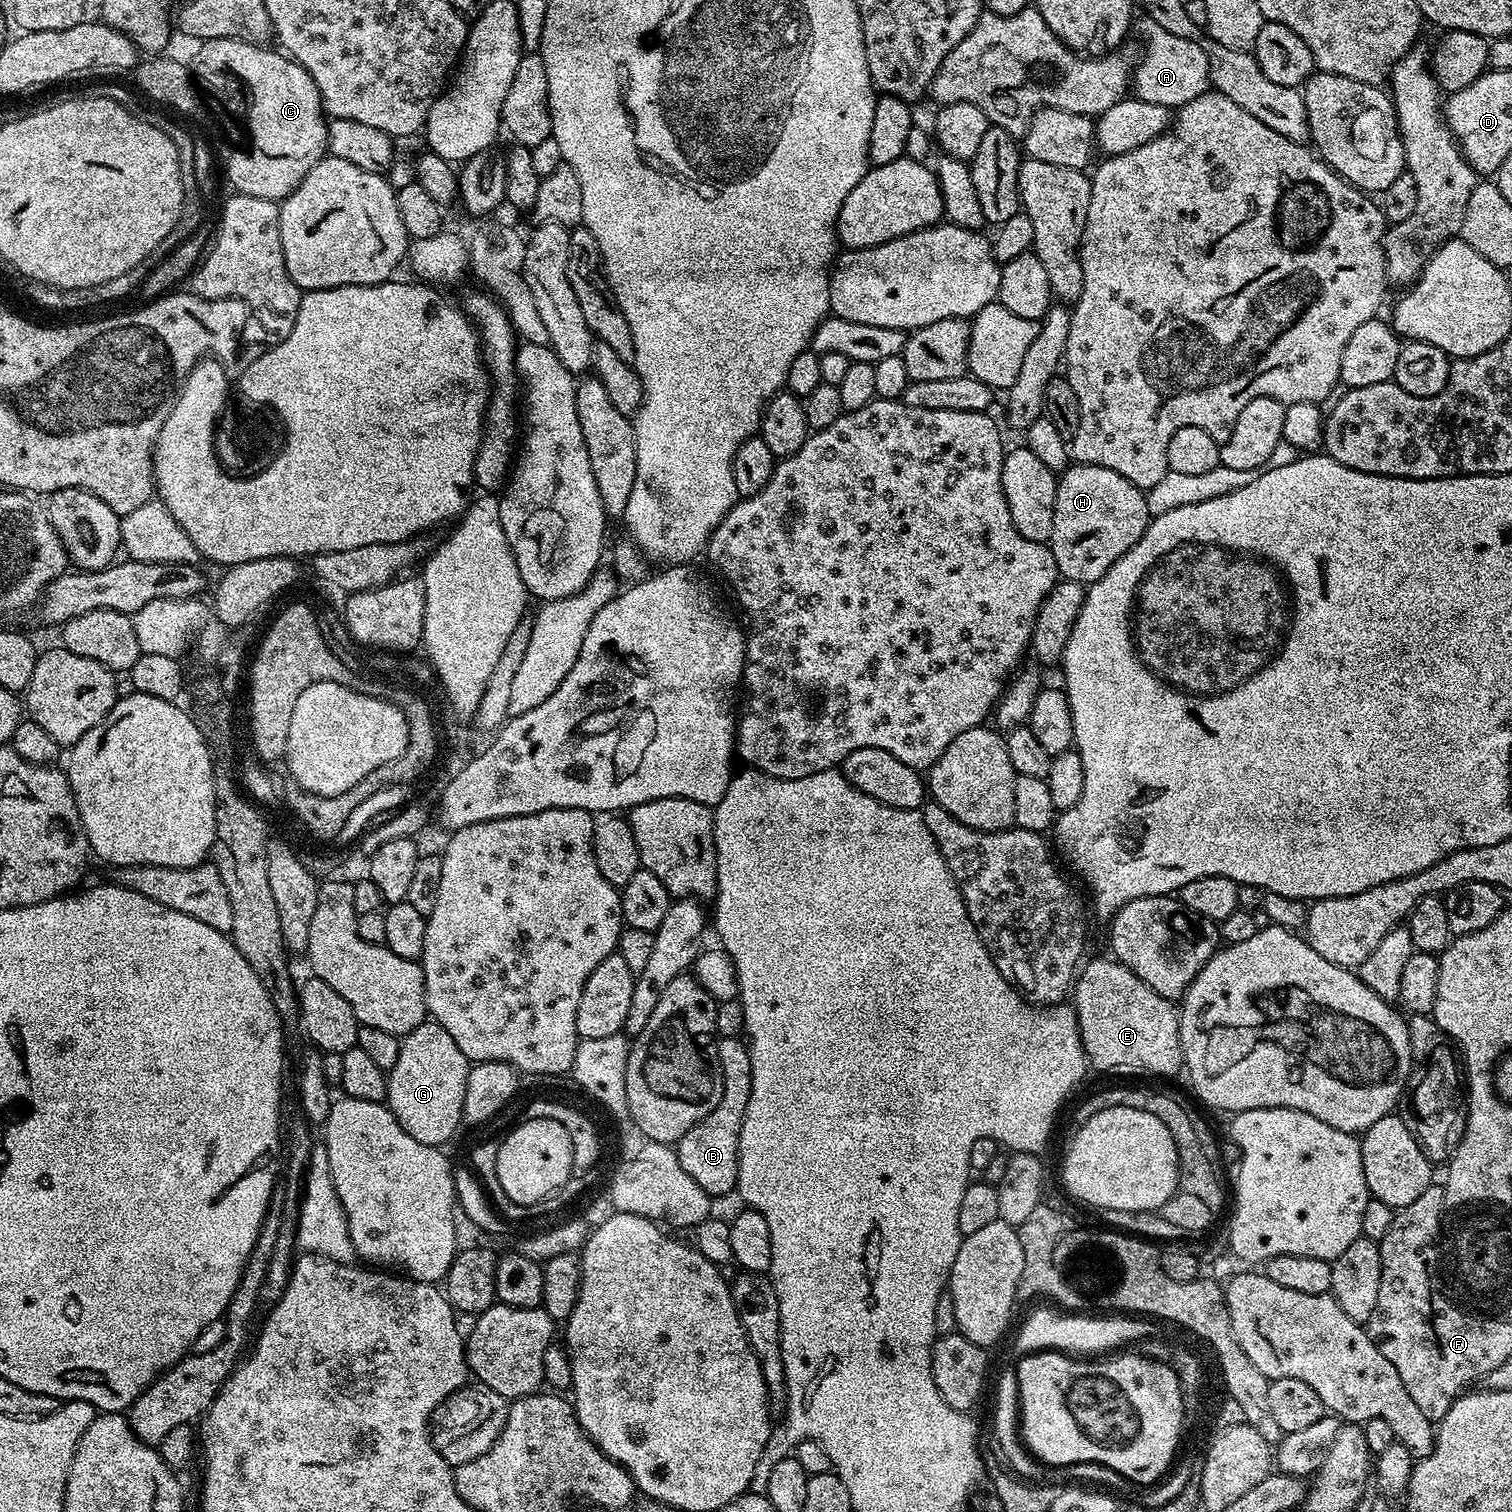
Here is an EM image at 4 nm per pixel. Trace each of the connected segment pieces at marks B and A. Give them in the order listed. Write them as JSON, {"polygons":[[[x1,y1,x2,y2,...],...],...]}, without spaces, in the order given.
{"polygons":[[[740,1036,723,1037,716,1049,722,1070,722,1098,718,1106,714,1106,714,1110,706,1114,706,1118,702,1118,702,1122,686,1130,686,1134,674,1148,682,1168,712,1198,724,1196,736,1188,742,1118,746,1114,752,1093,752,1067,747,1043]],[[1147,16,1137,19,1134,30,1144,44,1142,58,1132,72,1132,92,1135,99,1175,110,1211,89,1209,59,1199,41,1175,36]]]}

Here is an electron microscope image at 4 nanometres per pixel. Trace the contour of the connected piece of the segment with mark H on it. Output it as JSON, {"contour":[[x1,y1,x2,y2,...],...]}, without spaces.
{"contour":[[1072,464,1059,475,1054,498,1054,530,1050,547,1054,554,1056,571,1063,579,1073,580,1085,586,1098,582,1126,550,1130,550,1142,538,1148,528,1148,497,1138,486,1120,474,1093,464]]}

